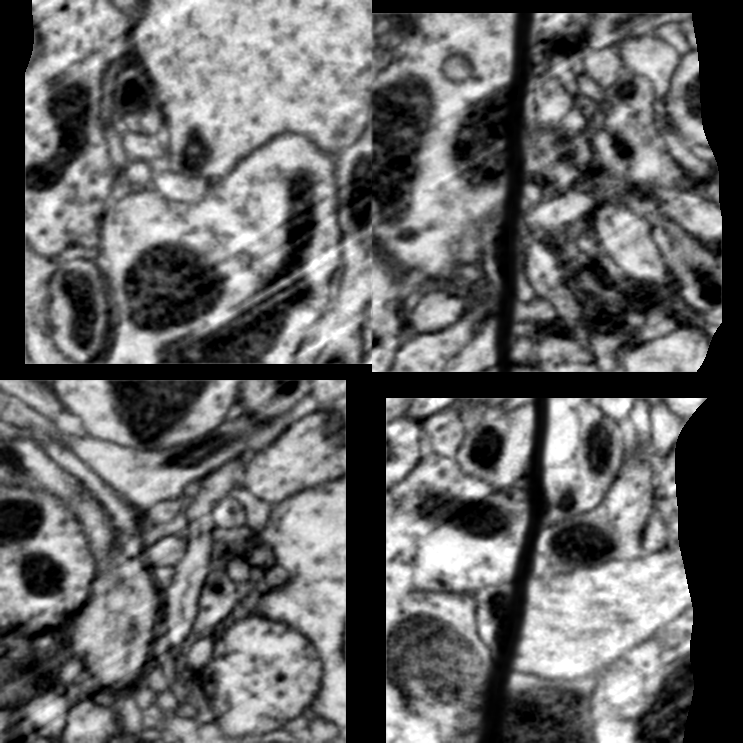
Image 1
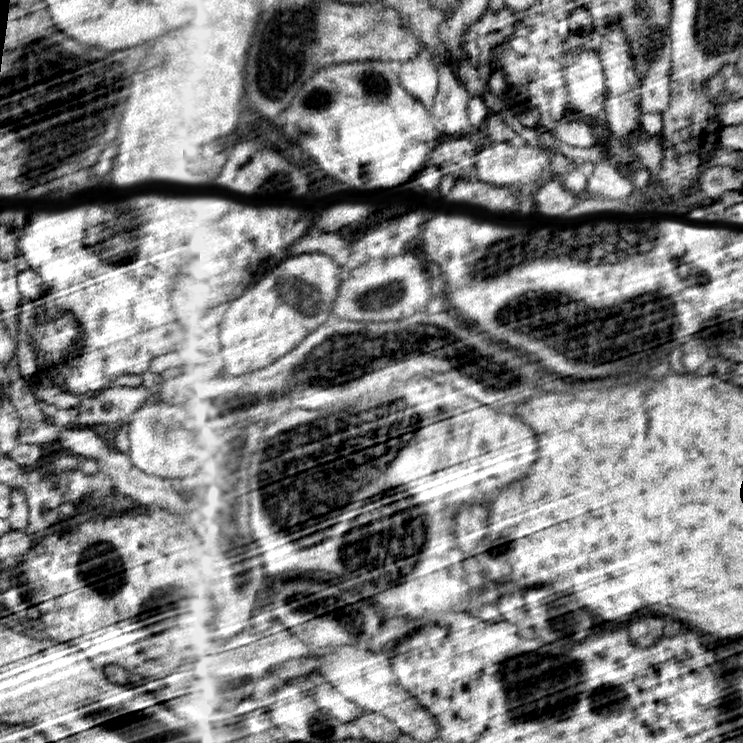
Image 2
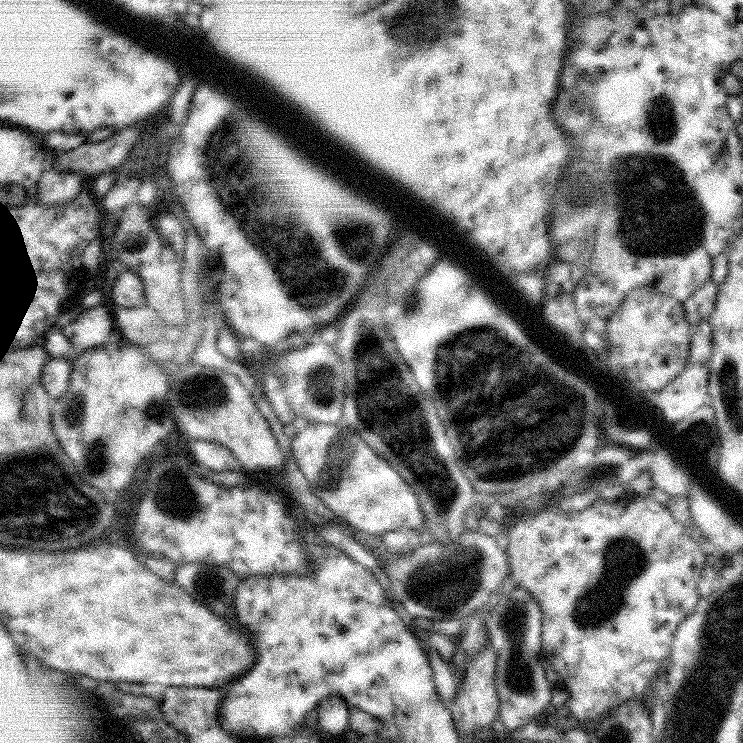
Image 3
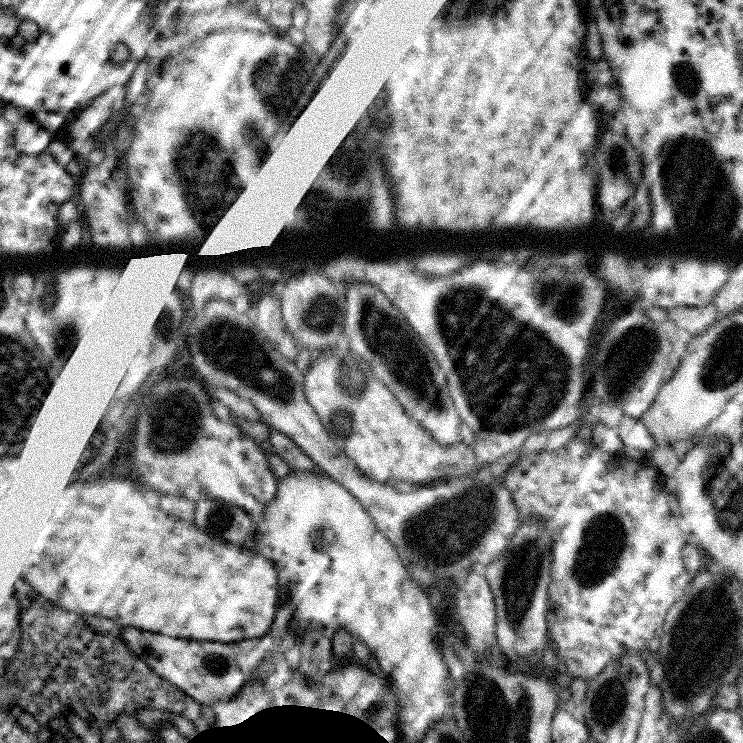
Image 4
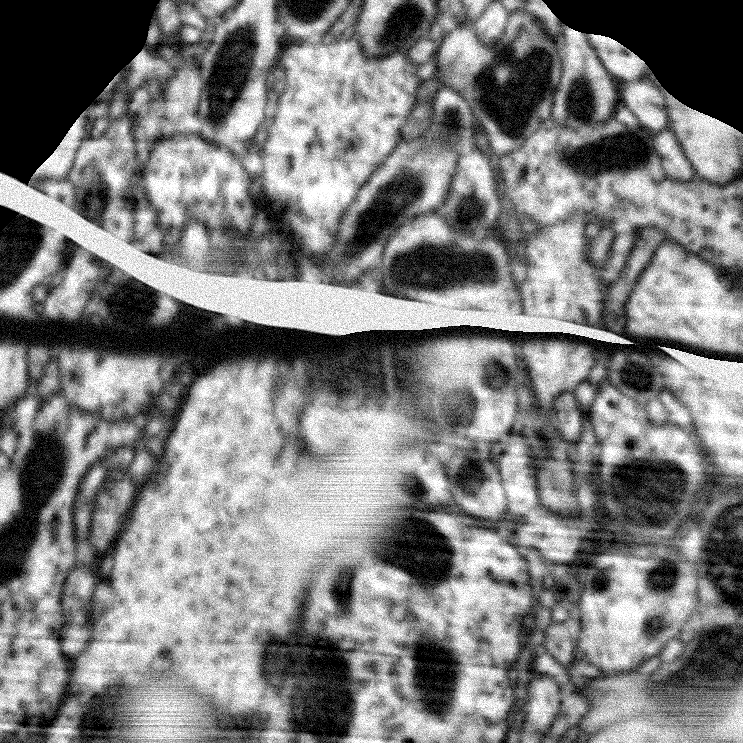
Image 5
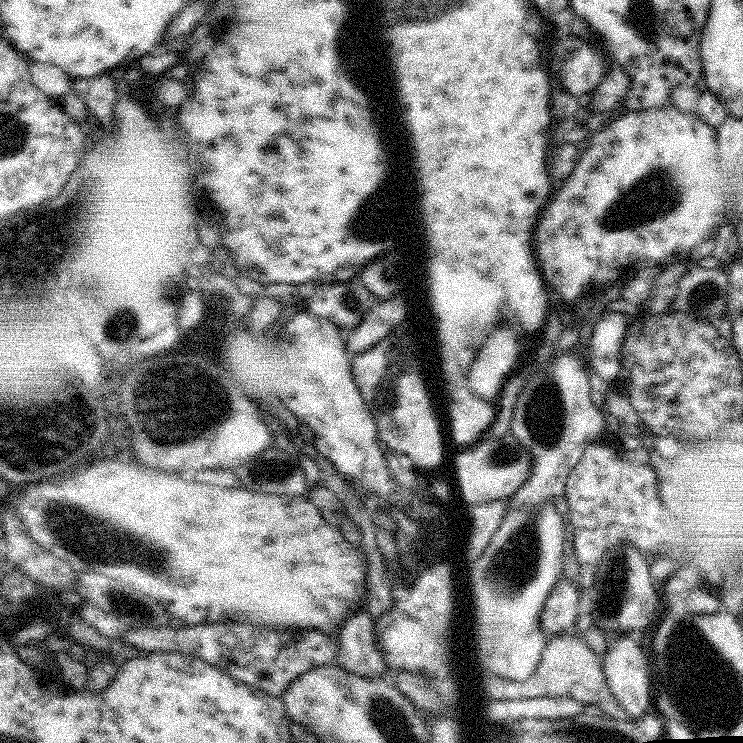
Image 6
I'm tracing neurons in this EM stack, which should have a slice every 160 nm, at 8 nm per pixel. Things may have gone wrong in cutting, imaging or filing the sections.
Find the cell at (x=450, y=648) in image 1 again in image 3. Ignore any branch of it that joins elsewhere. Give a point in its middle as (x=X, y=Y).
(x=328, y=633)

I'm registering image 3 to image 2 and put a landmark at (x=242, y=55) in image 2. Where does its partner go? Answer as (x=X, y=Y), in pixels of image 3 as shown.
(x=62, y=557)

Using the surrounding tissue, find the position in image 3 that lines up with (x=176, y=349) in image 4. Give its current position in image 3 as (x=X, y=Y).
(x=164, y=418)

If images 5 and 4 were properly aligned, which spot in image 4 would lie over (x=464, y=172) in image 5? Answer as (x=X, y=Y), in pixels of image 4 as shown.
(x=492, y=598)

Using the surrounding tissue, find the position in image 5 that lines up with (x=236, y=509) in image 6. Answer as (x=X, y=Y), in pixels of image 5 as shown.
(x=673, y=369)

